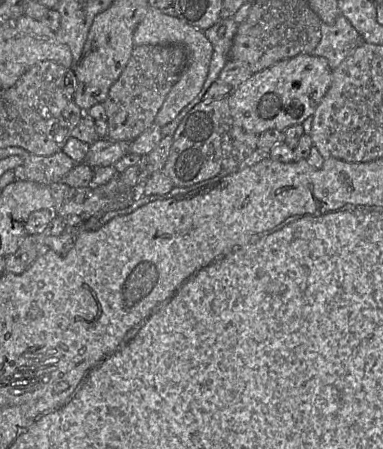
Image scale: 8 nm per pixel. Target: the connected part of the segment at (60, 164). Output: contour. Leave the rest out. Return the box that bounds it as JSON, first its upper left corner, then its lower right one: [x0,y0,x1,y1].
[24,151,76,184]

